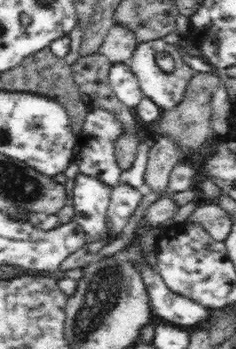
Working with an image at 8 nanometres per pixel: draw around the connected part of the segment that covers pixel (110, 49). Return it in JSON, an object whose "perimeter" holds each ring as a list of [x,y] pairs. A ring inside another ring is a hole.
{"perimeter":[[[121,22],[115,23],[105,35],[98,48],[98,53],[108,58],[111,64],[127,62],[139,42],[135,33]]]}

